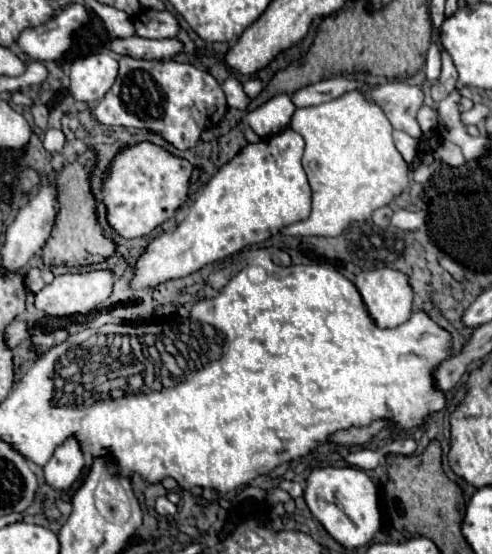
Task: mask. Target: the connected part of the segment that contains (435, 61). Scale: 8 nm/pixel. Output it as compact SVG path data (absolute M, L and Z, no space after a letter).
M432 42L427 52L426 62L426 76L427 77L439 77L441 73L441 53L439 43Z

